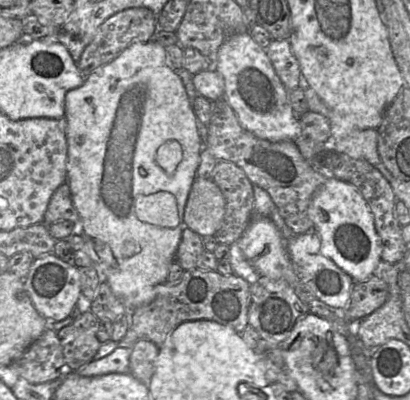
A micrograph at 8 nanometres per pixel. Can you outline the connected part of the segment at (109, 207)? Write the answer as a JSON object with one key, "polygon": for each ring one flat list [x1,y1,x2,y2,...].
{"polygon":[[155,40,133,43,115,59,91,72,84,83,69,90,65,95,65,118,67,137,67,183,71,199,81,221,81,234,86,243,86,252,99,275,99,284,106,281,113,293,126,305,128,310,150,303,155,296,155,286,166,282,170,264,175,260,181,240,184,210,190,189,197,177,202,141,197,118,180,77,168,66,166,50]]}

